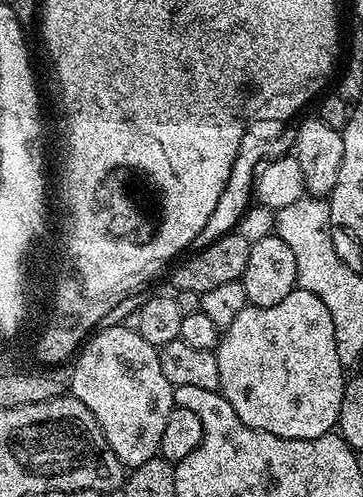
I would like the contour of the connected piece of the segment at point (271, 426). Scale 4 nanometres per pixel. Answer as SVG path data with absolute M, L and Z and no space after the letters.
M295 287L276 306L247 306L236 314L236 322L222 333L216 349L220 368L219 389L249 428L289 440L315 440L335 431L347 377L336 354L336 338L328 306L308 290Z

